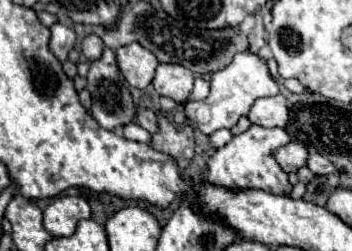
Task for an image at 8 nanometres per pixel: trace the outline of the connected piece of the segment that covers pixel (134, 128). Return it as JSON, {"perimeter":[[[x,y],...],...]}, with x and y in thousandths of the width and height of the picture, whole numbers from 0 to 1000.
{"perimeter":[[[369,490],[369,498],[347,506],[347,538],[358,554],[392,562],[392,570],[426,570],[426,530],[415,514],[403,514],[392,490]]]}

